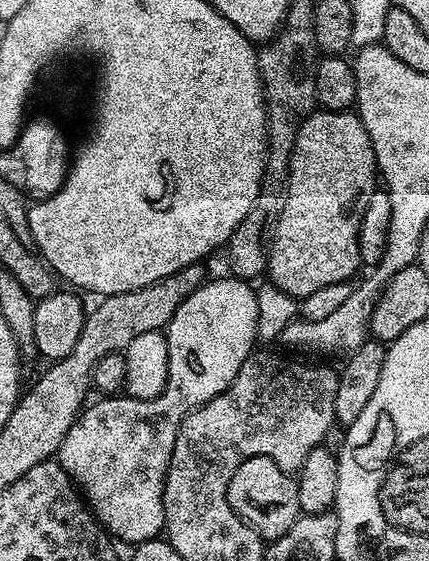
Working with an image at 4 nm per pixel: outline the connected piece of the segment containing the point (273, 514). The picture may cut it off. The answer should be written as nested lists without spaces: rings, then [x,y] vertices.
[[[253,457],[236,467],[228,483],[228,503],[235,518],[243,526],[255,529],[266,543],[284,535],[300,515],[297,480],[267,457]]]

